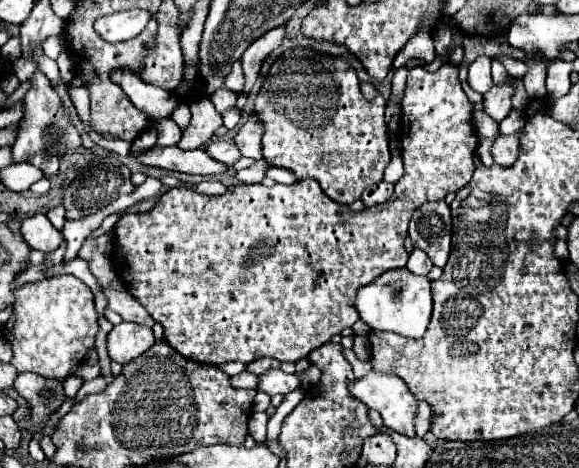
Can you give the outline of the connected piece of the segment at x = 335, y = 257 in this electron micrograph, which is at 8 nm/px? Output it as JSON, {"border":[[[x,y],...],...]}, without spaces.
{"border":[[[442,64],[436,72],[428,72],[422,66],[410,68],[404,98],[400,104],[402,104],[402,116],[400,116],[398,138],[402,144],[404,176],[396,182],[394,196],[388,202],[354,212],[346,204],[338,204],[332,198],[328,198],[322,192],[322,188],[318,186],[318,182],[314,182],[314,180],[300,180],[294,186],[276,184],[272,188],[266,188],[262,184],[236,184],[230,188],[228,194],[222,194],[222,196],[202,196],[190,188],[172,188],[160,196],[160,200],[156,202],[152,212],[124,214],[116,222],[114,232],[116,232],[118,246],[114,248],[114,254],[112,254],[114,268],[116,268],[118,276],[122,278],[122,282],[126,284],[128,292],[146,308],[146,312],[150,312],[150,316],[156,322],[160,322],[164,326],[164,334],[166,334],[164,338],[168,340],[168,344],[176,352],[180,352],[182,356],[186,356],[190,360],[196,360],[202,364],[214,364],[214,366],[220,366],[226,362],[250,364],[252,360],[264,358],[264,356],[276,358],[280,362],[298,362],[300,358],[306,358],[312,350],[316,350],[318,346],[330,342],[330,338],[334,334],[340,334],[342,330],[354,326],[354,322],[358,320],[358,314],[354,310],[356,292],[362,286],[376,280],[386,270],[406,266],[408,252],[404,250],[404,238],[408,232],[408,222],[412,218],[412,212],[418,206],[422,206],[426,200],[444,200],[444,196],[448,192],[460,190],[462,186],[466,186],[470,182],[472,172],[474,172],[474,154],[476,154],[476,146],[478,146],[478,136],[474,134],[474,128],[472,128],[472,104],[460,86],[458,68],[454,64]]]}

